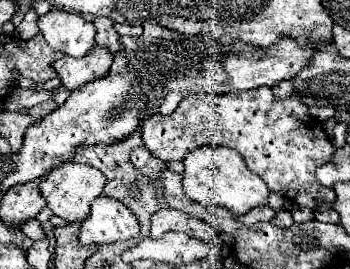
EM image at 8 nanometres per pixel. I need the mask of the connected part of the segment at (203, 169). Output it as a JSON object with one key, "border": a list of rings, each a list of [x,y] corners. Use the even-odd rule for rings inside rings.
{"border":[[[203,146],[189,152],[183,160],[185,172],[183,172],[183,192],[203,204],[203,206],[219,206],[227,208],[231,214],[241,216],[251,212],[253,208],[265,206],[269,198],[267,184],[253,174],[241,154],[237,150],[225,148],[225,146]]]}

